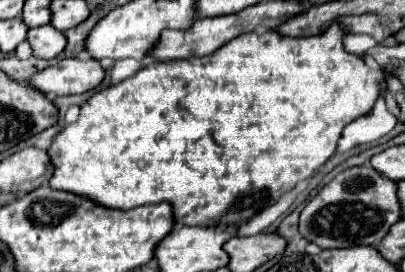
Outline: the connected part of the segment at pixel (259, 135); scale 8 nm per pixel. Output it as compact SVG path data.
M336 22L318 36L312 38L280 38L276 30L266 30L264 34L248 32L242 34L210 56L202 58L190 58L190 60L168 60L168 62L152 62L144 66L138 74L112 84L108 88L102 88L94 96L86 100L86 104L80 108L80 116L74 124L68 124L50 144L50 160L54 164L54 176L50 178L50 186L56 190L70 190L74 194L82 194L92 198L94 202L108 206L108 208L136 208L144 204L160 204L160 202L170 202L174 208L174 218L178 224L188 224L188 226L224 226L224 224L238 224L260 210L272 206L284 192L292 190L298 182L310 178L320 166L326 164L326 160L334 154L338 140L342 136L344 126L348 126L352 120L368 114L376 102L376 98L384 92L388 72L386 70L370 70L368 64L364 62L364 56L346 52L342 40L344 40L344 30L336 26Z

